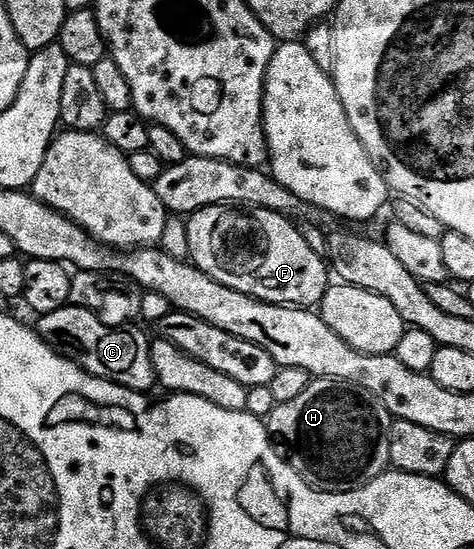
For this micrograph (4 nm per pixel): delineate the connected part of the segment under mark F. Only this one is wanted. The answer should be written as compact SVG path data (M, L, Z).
M216 204L215 206L207 206L203 210L192 213L188 217L185 229L187 230L187 238L189 239L189 255L192 263L196 264L199 271L207 274L215 282L219 282L231 290L239 290L239 294L247 294L257 300L265 300L268 304L288 304L290 306L312 309L314 306L320 305L323 294L327 291L331 283L331 269L328 263L326 263L322 256L315 254L315 250L311 250L311 246L307 246L300 227L290 217L280 216L278 212L272 212L266 208L250 208L235 204Z

